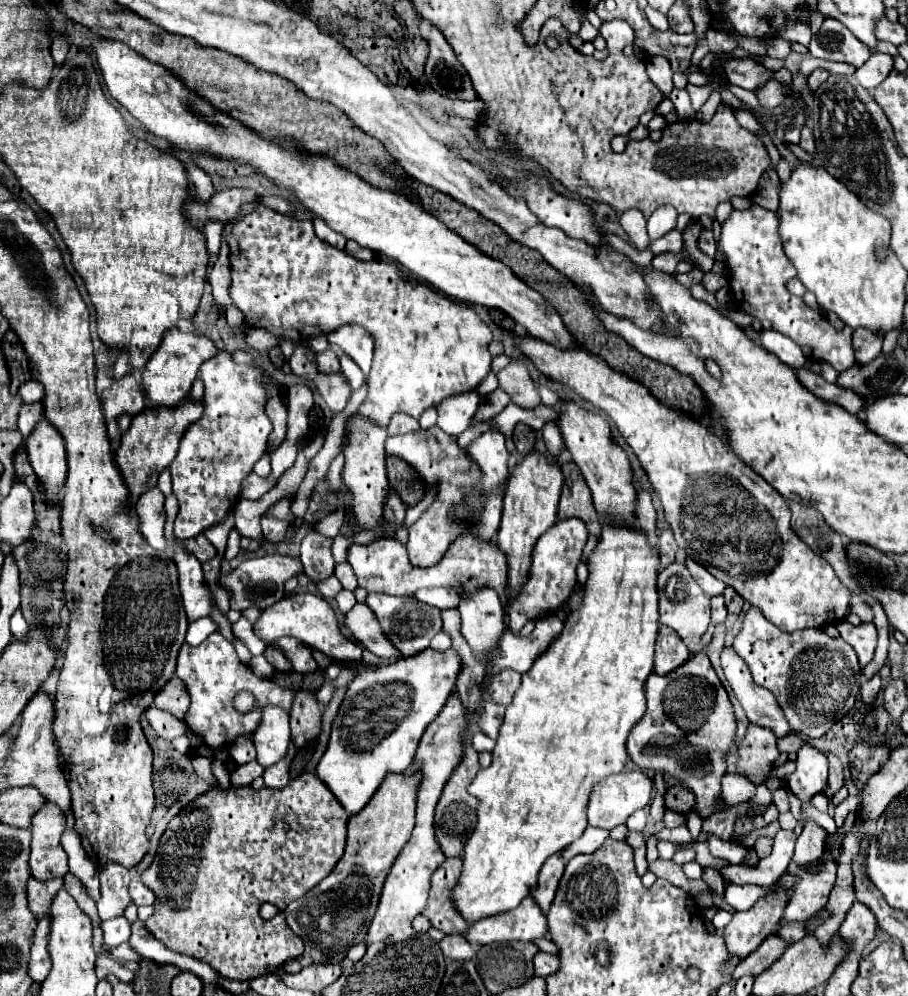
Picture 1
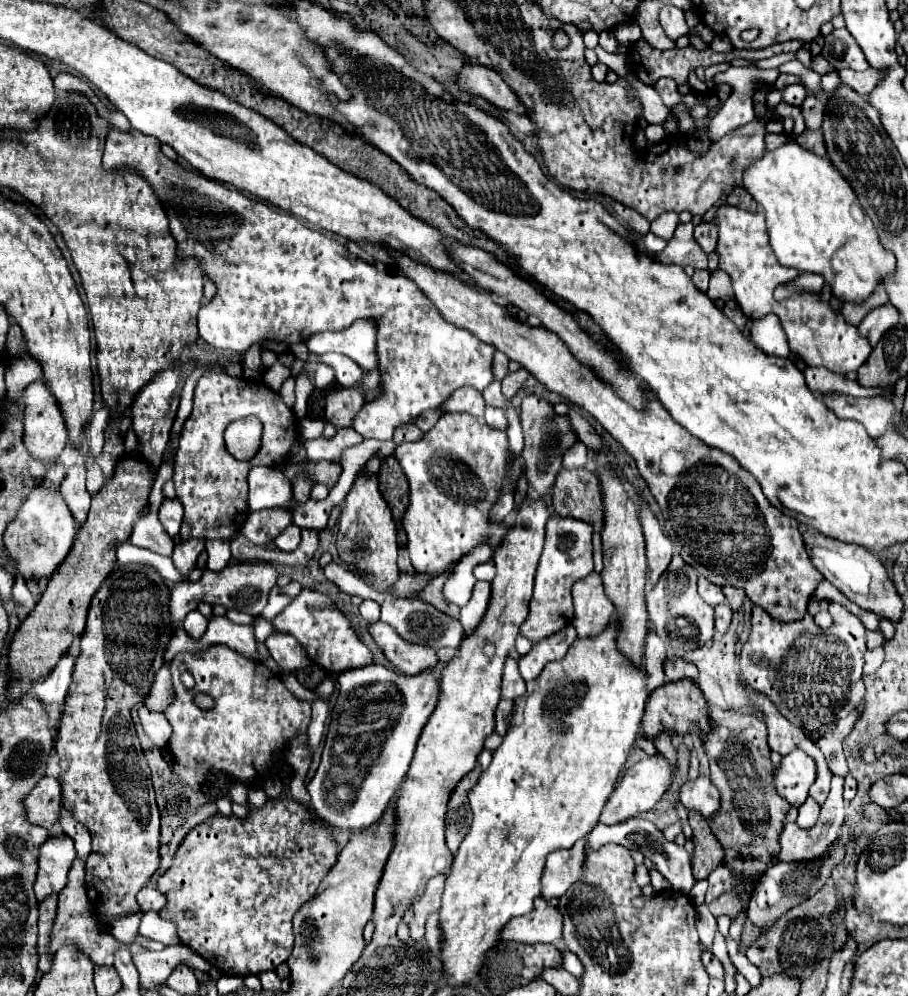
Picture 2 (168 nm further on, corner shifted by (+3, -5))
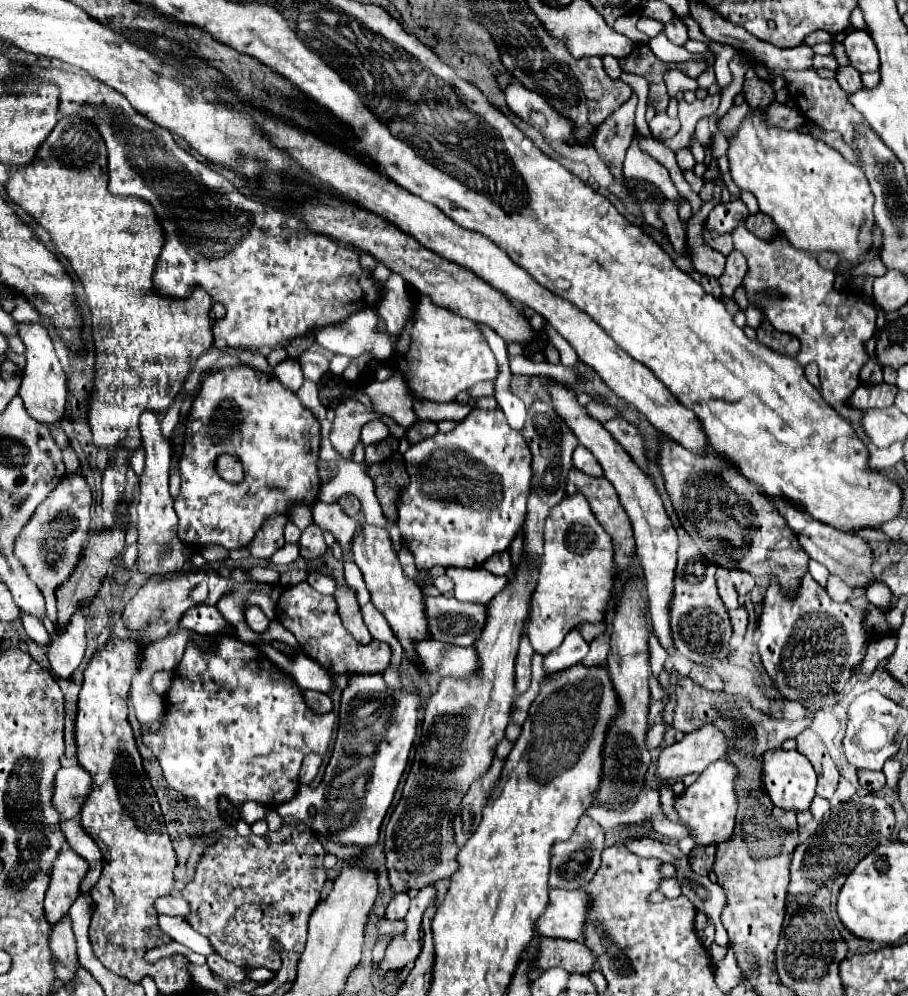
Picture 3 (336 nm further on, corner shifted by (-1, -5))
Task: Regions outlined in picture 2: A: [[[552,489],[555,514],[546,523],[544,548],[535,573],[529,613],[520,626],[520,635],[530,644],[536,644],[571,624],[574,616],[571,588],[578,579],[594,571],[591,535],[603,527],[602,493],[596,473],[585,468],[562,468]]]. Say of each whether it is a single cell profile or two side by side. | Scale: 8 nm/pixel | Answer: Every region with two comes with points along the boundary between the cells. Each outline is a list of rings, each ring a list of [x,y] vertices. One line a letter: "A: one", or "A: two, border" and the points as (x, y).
A: two, border (555, 514), (562, 517), (577, 518), (586, 522), (594, 530)

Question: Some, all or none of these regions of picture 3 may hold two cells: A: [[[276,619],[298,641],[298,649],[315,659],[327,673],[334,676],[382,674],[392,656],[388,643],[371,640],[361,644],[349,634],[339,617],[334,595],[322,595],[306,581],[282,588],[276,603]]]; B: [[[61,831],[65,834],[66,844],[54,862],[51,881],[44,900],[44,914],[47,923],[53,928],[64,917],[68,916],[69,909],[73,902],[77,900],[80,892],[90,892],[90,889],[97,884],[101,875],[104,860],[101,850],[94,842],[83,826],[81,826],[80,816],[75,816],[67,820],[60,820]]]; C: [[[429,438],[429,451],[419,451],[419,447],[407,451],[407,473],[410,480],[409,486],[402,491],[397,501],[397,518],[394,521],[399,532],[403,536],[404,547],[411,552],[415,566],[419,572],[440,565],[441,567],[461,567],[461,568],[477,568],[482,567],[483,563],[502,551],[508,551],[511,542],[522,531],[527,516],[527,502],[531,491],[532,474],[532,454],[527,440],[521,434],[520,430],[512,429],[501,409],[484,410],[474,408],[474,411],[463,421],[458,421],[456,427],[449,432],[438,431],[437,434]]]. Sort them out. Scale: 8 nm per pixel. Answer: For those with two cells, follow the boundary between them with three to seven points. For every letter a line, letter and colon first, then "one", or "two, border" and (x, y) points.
A: one
B: two, border (66, 844), (88, 863), (88, 870), (80, 883), (80, 891)
C: one

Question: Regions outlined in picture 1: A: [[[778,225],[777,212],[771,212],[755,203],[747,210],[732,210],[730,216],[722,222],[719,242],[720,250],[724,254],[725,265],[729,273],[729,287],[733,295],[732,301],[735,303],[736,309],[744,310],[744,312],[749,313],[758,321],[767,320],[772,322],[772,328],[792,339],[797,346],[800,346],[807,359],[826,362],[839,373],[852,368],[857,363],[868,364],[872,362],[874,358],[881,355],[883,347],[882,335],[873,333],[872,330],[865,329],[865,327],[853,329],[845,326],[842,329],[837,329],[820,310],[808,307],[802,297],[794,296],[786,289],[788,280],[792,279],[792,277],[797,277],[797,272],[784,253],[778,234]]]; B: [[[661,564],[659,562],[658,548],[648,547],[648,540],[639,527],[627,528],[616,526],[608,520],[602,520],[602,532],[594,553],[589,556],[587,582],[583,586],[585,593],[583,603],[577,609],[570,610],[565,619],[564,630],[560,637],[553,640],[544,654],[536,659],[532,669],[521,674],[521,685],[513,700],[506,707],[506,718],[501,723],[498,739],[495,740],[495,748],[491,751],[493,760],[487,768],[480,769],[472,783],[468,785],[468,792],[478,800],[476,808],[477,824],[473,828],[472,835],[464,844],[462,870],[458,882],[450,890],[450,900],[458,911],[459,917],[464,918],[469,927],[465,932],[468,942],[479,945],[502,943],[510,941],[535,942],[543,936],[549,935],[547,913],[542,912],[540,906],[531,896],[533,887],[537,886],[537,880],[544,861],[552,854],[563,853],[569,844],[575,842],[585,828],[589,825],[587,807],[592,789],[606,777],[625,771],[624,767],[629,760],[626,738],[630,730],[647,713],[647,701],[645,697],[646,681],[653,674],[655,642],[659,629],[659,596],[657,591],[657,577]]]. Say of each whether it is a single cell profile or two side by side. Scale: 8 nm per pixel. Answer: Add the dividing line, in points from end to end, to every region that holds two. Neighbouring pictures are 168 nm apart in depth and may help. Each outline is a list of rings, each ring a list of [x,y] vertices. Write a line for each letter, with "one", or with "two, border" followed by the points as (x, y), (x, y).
A: two, border (853, 329), (852, 344), (857, 362)
B: two, border (530, 895), (511, 910), (483, 917), (469, 925)

